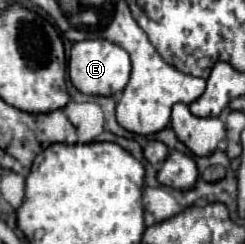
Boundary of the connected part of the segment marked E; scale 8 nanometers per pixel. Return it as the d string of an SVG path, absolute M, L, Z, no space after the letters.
M84 40L76 42L72 46L72 52L68 59L68 77L70 82L84 94L100 94L100 96L112 96L116 92L122 92L130 78L130 56L120 46L108 42L108 40Z

